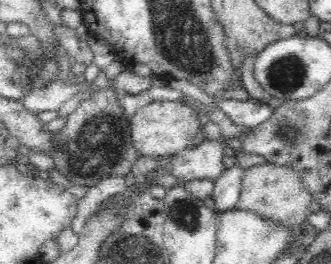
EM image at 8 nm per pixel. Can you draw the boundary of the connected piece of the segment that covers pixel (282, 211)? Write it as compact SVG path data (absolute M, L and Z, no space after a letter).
M268 161L264 164L249 167L245 170L241 180L241 191L236 209L250 210L262 219L282 222L291 229L306 222L310 213L308 204L312 201L310 191L304 187L300 175L292 169L282 165L274 165Z

